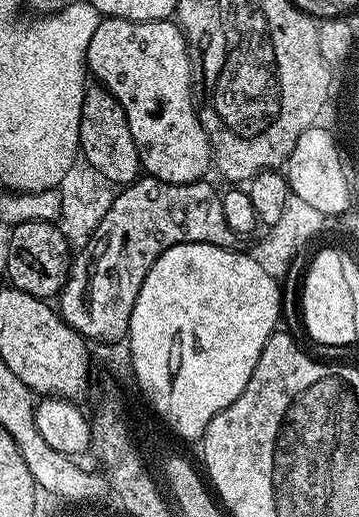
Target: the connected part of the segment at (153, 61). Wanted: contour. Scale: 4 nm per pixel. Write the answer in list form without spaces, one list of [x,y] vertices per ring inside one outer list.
[[[102,18],[101,24],[95,29],[95,37],[91,37],[91,45],[87,45],[85,61],[87,71],[90,76],[93,75],[98,84],[104,87],[117,99],[122,106],[123,113],[126,115],[127,125],[130,126],[131,136],[133,136],[135,145],[138,147],[138,157],[141,159],[141,166],[150,176],[153,176],[164,183],[195,183],[202,178],[201,175],[209,167],[209,155],[211,159],[211,143],[209,147],[209,135],[205,132],[203,124],[197,120],[197,115],[193,112],[193,95],[189,92],[189,51],[187,40],[183,34],[182,28],[173,21],[158,21],[155,23],[136,23],[130,19],[111,19]]]

